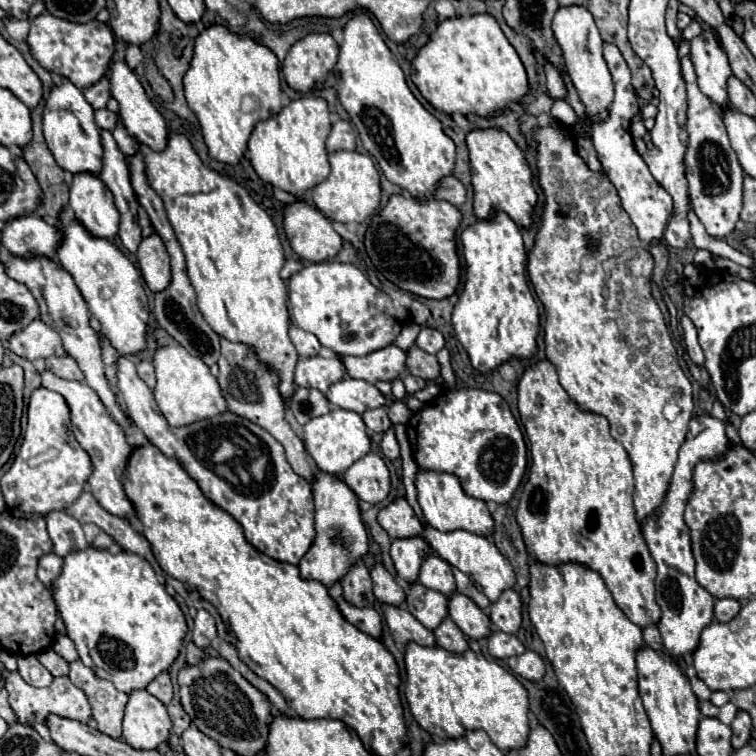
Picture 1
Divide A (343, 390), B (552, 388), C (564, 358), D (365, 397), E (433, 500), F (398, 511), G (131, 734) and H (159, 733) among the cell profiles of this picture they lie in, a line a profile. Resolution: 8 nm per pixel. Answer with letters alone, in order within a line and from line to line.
A D
B
C
E
F
G H

